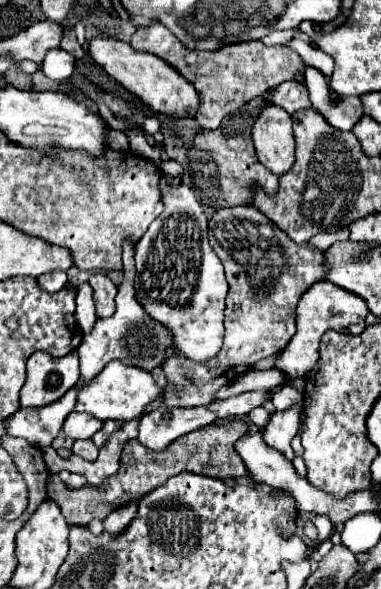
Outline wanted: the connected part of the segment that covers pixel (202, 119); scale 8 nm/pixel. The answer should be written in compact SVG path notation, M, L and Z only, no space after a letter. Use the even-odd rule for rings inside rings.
M159 22L149 26L147 30L135 30L131 46L135 50L159 56L183 78L193 82L195 90L201 96L201 106L195 118L203 128L217 128L219 120L239 110L247 100L259 96L265 88L279 86L285 80L293 80L295 72L305 70L305 64L297 52L287 46L265 46L263 42L231 44L213 54L183 50L183 46L179 46L179 42L171 38L171 32L165 26L159 26Z

